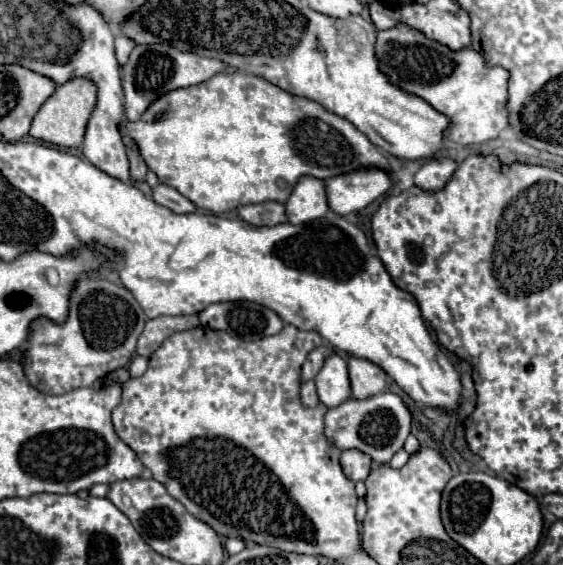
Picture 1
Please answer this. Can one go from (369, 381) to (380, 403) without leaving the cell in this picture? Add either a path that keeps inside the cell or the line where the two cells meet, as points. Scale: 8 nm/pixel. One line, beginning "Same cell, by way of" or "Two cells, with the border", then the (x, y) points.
Two cells, with the border (352, 397), (362, 400), (368, 398), (369, 396), (380, 394), (382, 393), (382, 391), (389, 389)

